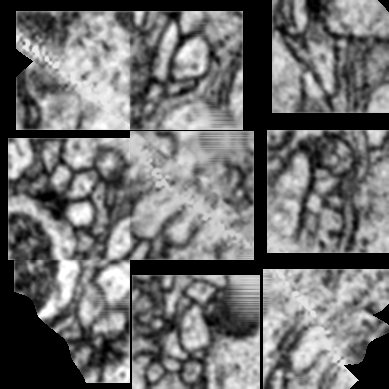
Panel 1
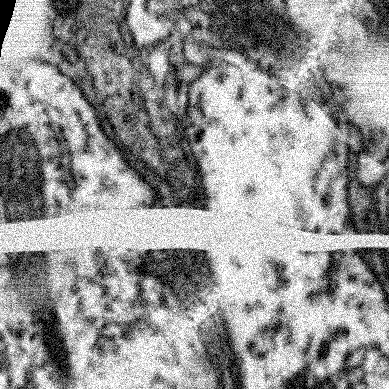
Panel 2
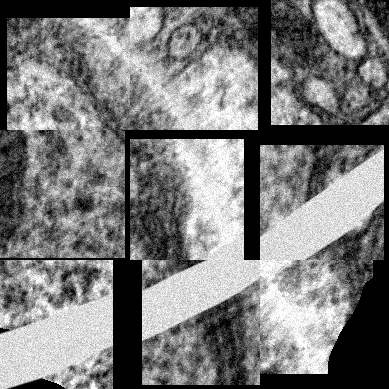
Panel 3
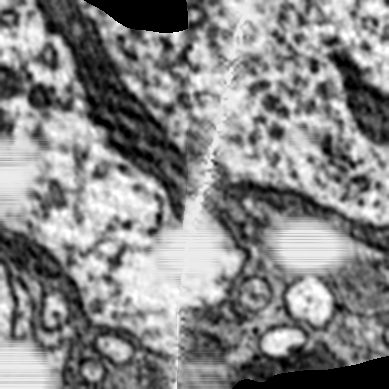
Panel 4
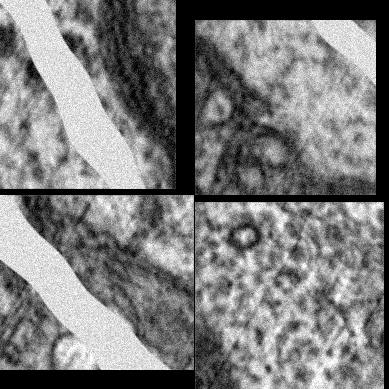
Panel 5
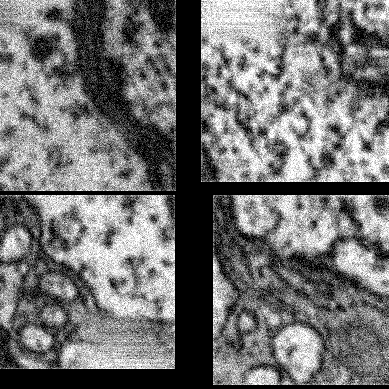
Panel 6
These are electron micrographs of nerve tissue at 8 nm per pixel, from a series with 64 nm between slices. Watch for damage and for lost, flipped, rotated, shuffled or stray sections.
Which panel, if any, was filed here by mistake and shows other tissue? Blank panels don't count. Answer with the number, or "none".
1

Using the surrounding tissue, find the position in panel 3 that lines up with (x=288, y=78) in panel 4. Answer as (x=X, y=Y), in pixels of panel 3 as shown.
(x=59, y=215)

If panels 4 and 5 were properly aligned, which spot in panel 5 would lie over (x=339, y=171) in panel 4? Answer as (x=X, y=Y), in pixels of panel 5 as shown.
(x=155, y=212)

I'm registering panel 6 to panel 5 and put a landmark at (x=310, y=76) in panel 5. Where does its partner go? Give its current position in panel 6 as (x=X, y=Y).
(x=110, y=209)

